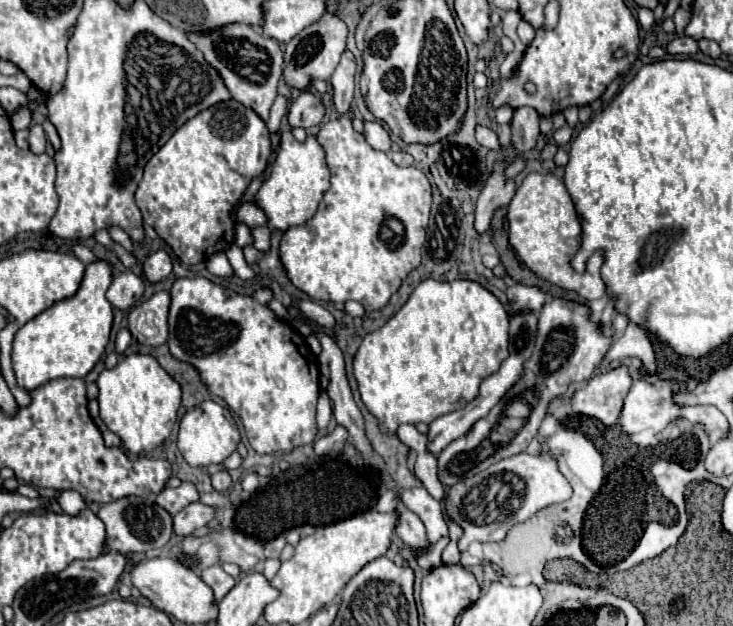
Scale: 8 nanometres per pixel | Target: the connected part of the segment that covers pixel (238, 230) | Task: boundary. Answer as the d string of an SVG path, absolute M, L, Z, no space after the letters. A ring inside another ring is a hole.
M236 221L234 237L236 237L236 245L238 245L238 247L246 247L246 245L252 245L252 243L254 243L252 229L250 229L246 223L240 223L240 221Z

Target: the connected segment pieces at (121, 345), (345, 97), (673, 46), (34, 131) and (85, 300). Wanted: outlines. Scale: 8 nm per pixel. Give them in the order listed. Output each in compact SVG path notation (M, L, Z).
M120 329L118 337L116 337L116 353L122 355L122 353L128 349L130 343L132 343L132 335L130 335L130 331L128 331L128 329Z
M344 53L330 83L332 83L332 97L334 97L334 107L340 115L350 113L352 105L352 95L354 95L354 73L356 73L356 59L352 53Z
M676 37L676 39L670 41L664 49L666 49L666 53L670 53L670 55L686 55L686 57L692 57L692 55L696 55L696 51L698 51L698 43L696 43L696 39L692 39L692 37Z
M36 124L29 129L29 150L36 155L44 153L46 149L46 133L42 129L42 125Z
M106 261L88 265L82 285L74 297L54 303L16 331L12 343L12 369L16 373L18 387L36 391L46 381L58 377L86 377L92 371L110 337L112 305L106 299L110 283L112 269Z

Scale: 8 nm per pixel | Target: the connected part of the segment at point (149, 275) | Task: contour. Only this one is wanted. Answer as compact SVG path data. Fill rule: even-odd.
M156 251L144 261L144 275L150 283L158 283L172 271L172 261L166 251Z

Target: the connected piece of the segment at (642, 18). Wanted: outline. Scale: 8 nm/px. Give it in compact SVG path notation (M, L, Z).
M640 9L638 11L638 23L640 23L640 27L644 29L644 31L652 31L652 27L654 27L654 13L652 11L648 11L648 9Z

